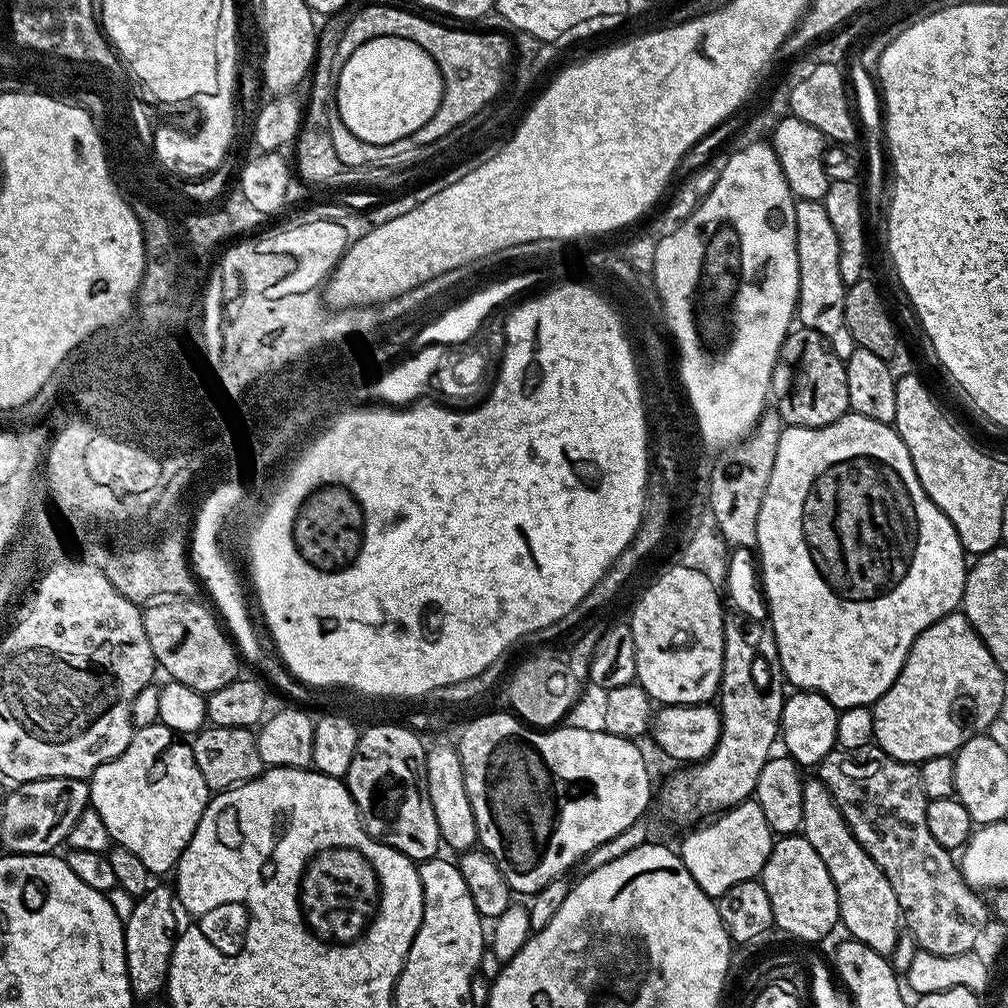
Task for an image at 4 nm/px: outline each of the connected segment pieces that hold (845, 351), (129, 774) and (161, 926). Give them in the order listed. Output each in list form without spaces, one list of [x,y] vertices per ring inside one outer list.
[[[796,200],[794,226],[800,263],[799,323],[822,334],[836,357],[846,362],[857,344],[847,328],[843,314],[846,286],[842,282],[842,274],[838,274],[838,234],[834,234],[830,214],[826,214],[823,203],[818,200]]]
[[[159,722],[146,726],[145,728],[136,728],[132,734],[130,746],[126,746],[126,750],[122,750],[122,754],[118,754],[118,758],[114,758],[110,762],[98,766],[98,770],[94,770],[90,777],[90,806],[100,815],[102,822],[106,822],[106,830],[110,830],[113,841],[115,841],[119,847],[131,850],[131,852],[145,864],[149,874],[156,874],[156,872],[171,873],[173,869],[175,869],[176,863],[180,860],[182,850],[186,850],[186,846],[190,842],[190,838],[194,834],[194,830],[198,826],[198,822],[202,818],[202,814],[206,810],[210,799],[210,789],[206,786],[206,778],[202,778],[202,770],[198,770],[198,762],[194,762],[191,743],[184,741],[183,744],[180,740],[183,739],[177,738],[171,728]]]
[[[149,887],[145,896],[136,900],[130,918],[124,921],[124,949],[126,950],[126,970],[132,987],[132,995],[137,1001],[148,1000],[165,991],[168,971],[172,961],[172,949],[178,935],[176,928],[178,901],[171,887]]]

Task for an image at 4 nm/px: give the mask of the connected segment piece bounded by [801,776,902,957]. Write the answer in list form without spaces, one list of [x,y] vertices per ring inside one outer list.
[[[810,776],[805,779],[802,790],[802,816],[801,833],[814,850],[817,850],[818,856],[822,858],[826,870],[830,873],[831,881],[834,882],[841,925],[844,924],[853,939],[870,946],[870,950],[891,957],[896,948],[900,928],[902,932],[898,898],[895,897],[890,880],[854,838],[853,832],[842,818],[841,811],[838,810],[836,800],[819,777]]]

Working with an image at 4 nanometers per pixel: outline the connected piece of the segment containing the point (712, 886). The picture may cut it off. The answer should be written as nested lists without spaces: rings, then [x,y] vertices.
[[[752,798],[743,800],[736,807],[729,808],[727,812],[719,813],[703,826],[693,827],[689,832],[692,833],[685,838],[684,845],[679,845],[680,857],[684,860],[686,870],[690,870],[694,882],[698,882],[701,890],[713,898],[726,894],[726,890],[730,890],[730,886],[738,886],[738,882],[757,879],[764,871],[774,843],[774,833],[772,827],[766,822],[766,814],[762,814],[762,806],[758,806],[755,799]]]

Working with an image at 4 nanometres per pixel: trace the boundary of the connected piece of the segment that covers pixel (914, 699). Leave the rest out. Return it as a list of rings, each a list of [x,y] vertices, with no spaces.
[[[963,614],[944,616],[934,622],[910,646],[906,662],[890,690],[871,705],[874,744],[890,758],[919,766],[923,760],[952,756],[970,738],[987,733],[1004,704],[1006,673],[1000,669],[982,638]]]

